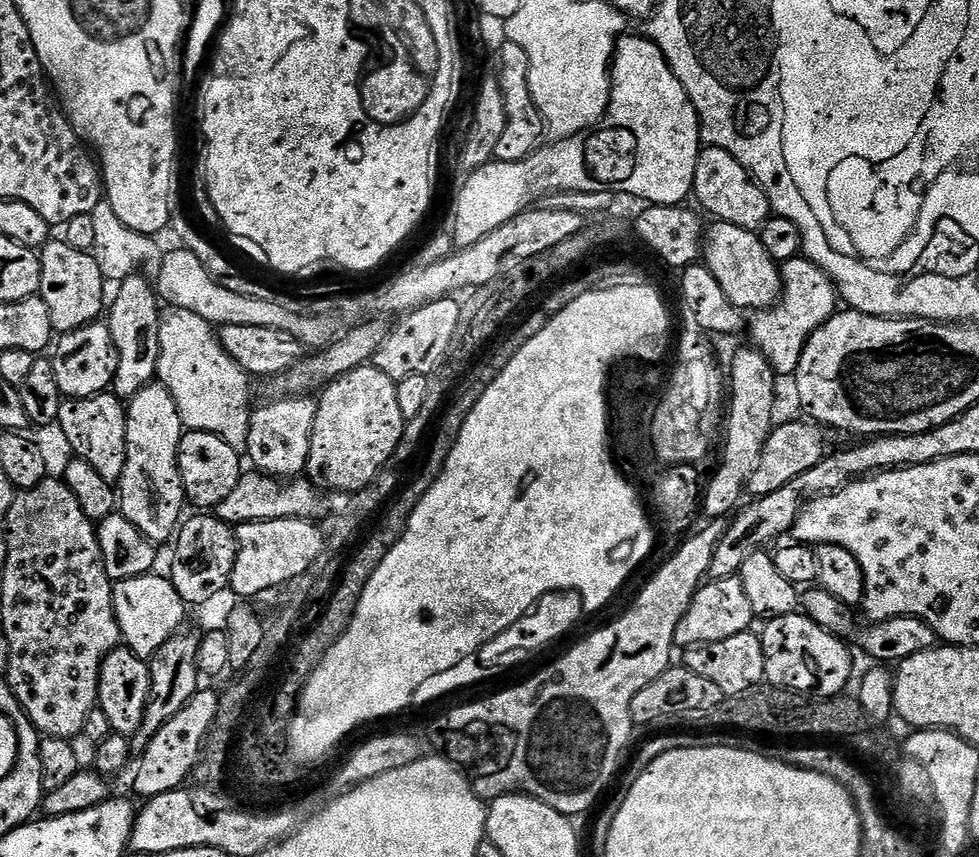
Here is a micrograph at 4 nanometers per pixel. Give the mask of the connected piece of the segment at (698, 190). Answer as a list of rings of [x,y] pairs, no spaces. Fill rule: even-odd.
[[[701,147],[694,170],[692,191],[694,200],[701,204],[699,207],[705,213],[708,211],[716,220],[742,226],[742,230],[759,233],[772,212],[772,204],[756,183],[756,179],[744,169],[742,162],[738,162],[738,158],[734,158],[734,154],[730,154],[725,148]]]

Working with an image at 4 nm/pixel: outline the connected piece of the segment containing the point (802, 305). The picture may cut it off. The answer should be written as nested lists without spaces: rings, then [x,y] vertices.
[[[801,254],[780,264],[780,277],[784,290],[780,300],[772,308],[762,308],[751,317],[751,343],[772,364],[777,377],[795,377],[798,362],[806,342],[838,311],[836,283],[813,260]]]

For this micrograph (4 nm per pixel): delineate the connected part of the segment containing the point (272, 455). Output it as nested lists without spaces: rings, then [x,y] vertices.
[[[308,394],[282,396],[253,411],[246,456],[252,459],[255,471],[277,478],[296,478],[307,469],[316,405],[317,401]]]

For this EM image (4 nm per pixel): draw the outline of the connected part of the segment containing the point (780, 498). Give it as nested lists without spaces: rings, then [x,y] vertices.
[[[787,484],[782,490],[774,490],[774,494],[766,494],[748,502],[752,504],[745,503],[727,521],[722,538],[714,550],[714,558],[710,562],[708,576],[714,580],[735,576],[751,552],[761,551],[768,546],[764,544],[778,539],[779,536],[787,537],[791,533],[792,527],[795,526],[802,507],[798,489],[796,484]]]

